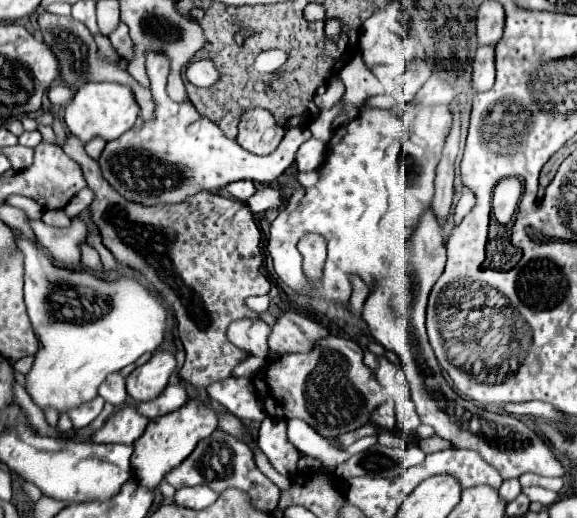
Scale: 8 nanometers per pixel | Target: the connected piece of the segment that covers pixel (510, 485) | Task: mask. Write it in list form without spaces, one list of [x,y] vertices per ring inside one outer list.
[[[508,478],[500,486],[500,494],[502,496],[518,496],[520,490],[522,490],[522,486],[520,486],[520,482],[516,478]]]

